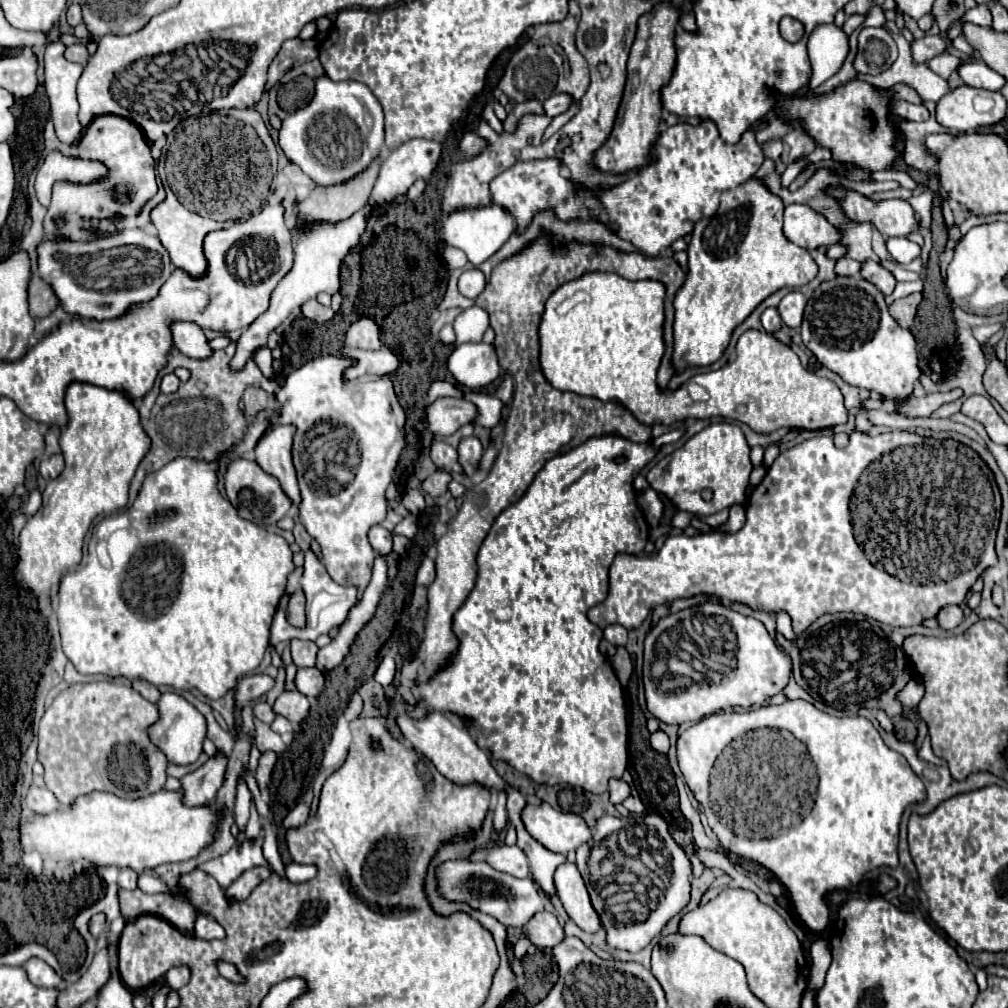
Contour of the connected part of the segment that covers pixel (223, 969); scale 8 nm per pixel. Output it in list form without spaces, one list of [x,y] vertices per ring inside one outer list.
[[[218,961],[216,965],[218,965],[220,975],[226,977],[228,981],[232,981],[232,983],[244,983],[244,981],[246,981],[246,977],[236,969],[236,965],[232,965],[232,963],[228,963],[228,961]]]

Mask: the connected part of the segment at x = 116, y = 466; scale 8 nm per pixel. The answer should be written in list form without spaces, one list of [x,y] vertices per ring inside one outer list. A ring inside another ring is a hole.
[[[72,381],[66,387],[64,405],[68,423],[60,433],[66,459],[64,471],[46,485],[42,507],[26,521],[20,533],[16,575],[36,597],[52,595],[66,571],[82,561],[84,537],[90,523],[106,509],[122,509],[128,503],[128,487],[138,463],[150,449],[150,437],[142,429],[140,413],[126,391],[110,391],[96,385]]]

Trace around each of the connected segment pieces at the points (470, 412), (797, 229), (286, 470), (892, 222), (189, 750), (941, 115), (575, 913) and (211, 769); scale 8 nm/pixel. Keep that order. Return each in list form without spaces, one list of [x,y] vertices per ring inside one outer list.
[[[438,397],[426,407],[426,421],[432,439],[440,435],[452,435],[462,425],[472,423],[476,417],[474,403],[454,397]]]
[[[798,203],[788,205],[784,211],[784,235],[808,251],[830,247],[842,239],[840,229],[834,227],[822,213],[810,205]]]
[[[278,425],[274,427],[266,437],[260,439],[256,445],[256,463],[272,477],[280,481],[282,491],[286,497],[294,503],[300,505],[300,493],[298,493],[298,483],[296,483],[296,471],[292,465],[290,457],[290,447],[292,447],[292,437],[294,429],[292,425]]]
[[[834,185],[824,189],[832,195],[850,223],[872,223],[884,237],[906,237],[914,227],[914,211],[902,199],[874,201],[854,189]]]
[[[172,691],[162,693],[158,701],[158,709],[160,709],[160,721],[150,729],[152,741],[156,741],[156,745],[164,751],[170,763],[178,763],[178,765],[194,763],[202,751],[202,741],[206,737],[206,721],[202,713],[192,703],[188,703],[182,695]]]
[[[956,87],[936,103],[936,121],[946,129],[974,131],[984,125],[994,125],[1006,115],[1006,99],[998,91]]]
[[[568,861],[564,865],[560,865],[554,873],[554,883],[556,883],[558,899],[564,905],[570,919],[582,931],[596,933],[602,927],[602,921],[590,903],[586,885],[584,885],[576,865],[568,863]]]
[[[218,751],[202,767],[182,777],[182,793],[188,805],[202,805],[216,799],[216,793],[224,781],[226,755]]]

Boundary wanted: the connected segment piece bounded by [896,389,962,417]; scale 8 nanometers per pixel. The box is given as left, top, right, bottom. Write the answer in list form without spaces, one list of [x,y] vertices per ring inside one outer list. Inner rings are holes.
[[[952,389],[952,391],[946,391],[946,393],[930,393],[930,395],[924,395],[920,399],[914,397],[914,399],[902,401],[896,409],[900,413],[904,413],[906,417],[930,417],[930,413],[936,411],[940,405],[952,403],[958,397],[962,397],[960,389]]]

